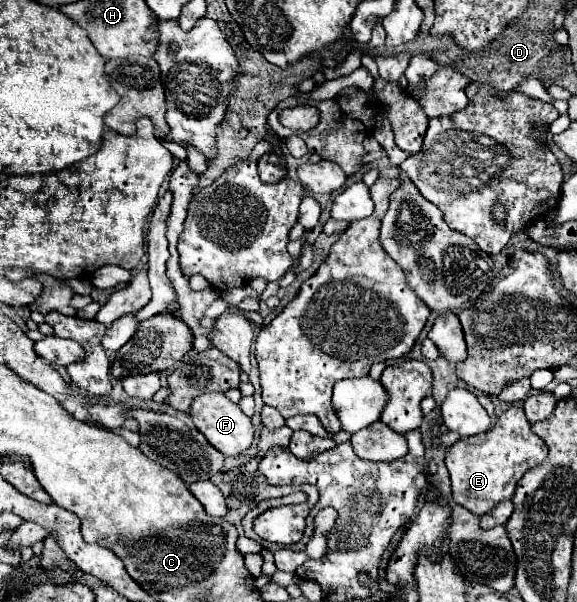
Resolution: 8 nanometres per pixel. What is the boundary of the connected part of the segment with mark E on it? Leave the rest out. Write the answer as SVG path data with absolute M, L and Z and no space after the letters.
M510 406L500 418L498 422L490 428L490 432L484 434L482 442L474 444L474 438L460 438L456 444L452 444L448 448L446 454L446 468L450 472L450 480L452 480L452 500L464 508L468 508L472 514L476 516L484 516L488 512L492 512L498 502L502 500L510 500L516 492L516 484L518 480L534 466L542 464L548 456L548 446L532 432L530 422L524 414L524 408L520 406Z

